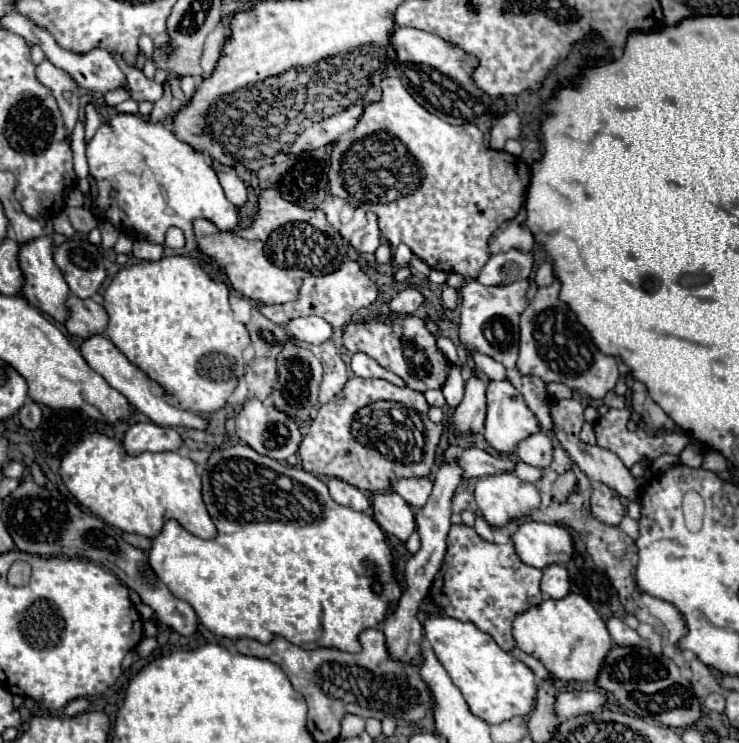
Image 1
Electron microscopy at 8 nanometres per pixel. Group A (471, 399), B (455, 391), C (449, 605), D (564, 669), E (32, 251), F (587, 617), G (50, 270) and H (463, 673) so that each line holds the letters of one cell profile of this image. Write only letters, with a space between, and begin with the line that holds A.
A
B
C
D F
E G
H

